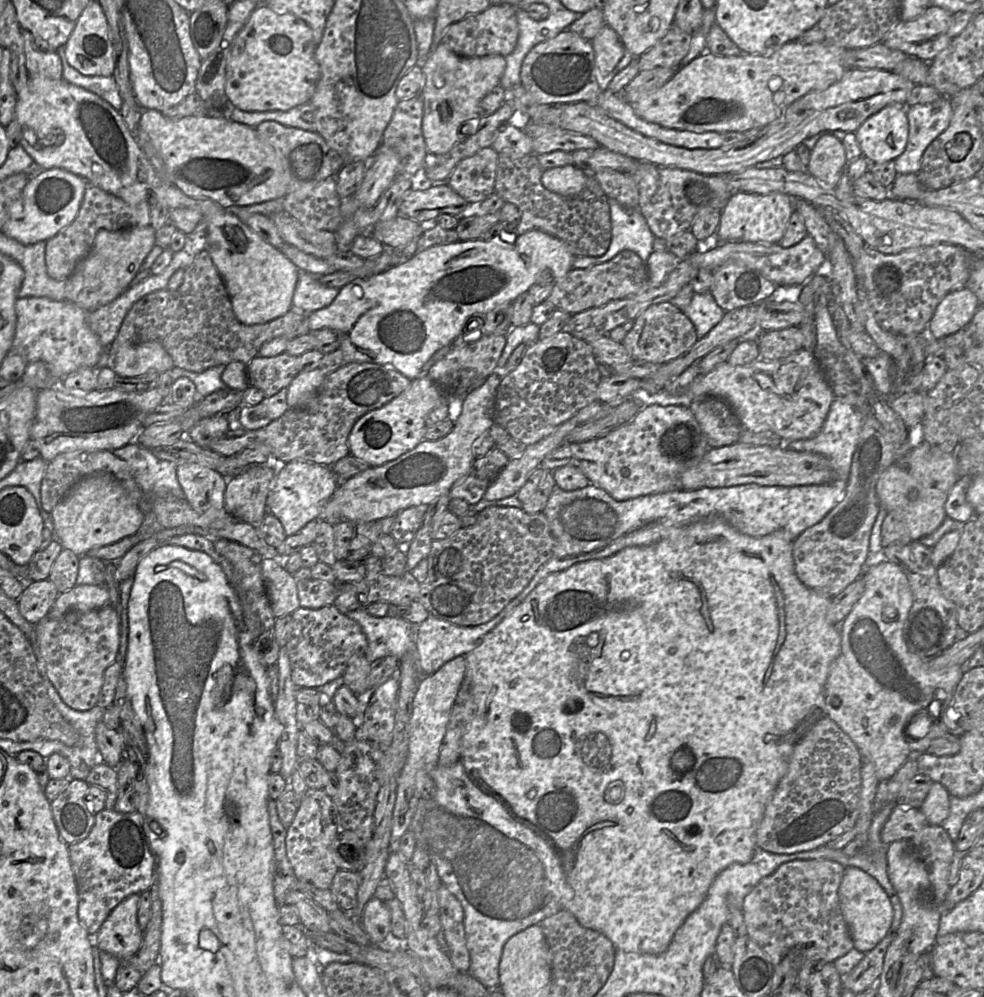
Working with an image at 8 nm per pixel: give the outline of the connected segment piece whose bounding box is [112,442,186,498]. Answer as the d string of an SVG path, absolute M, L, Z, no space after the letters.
M136 442L128 443L112 451L148 483L167 489L178 498L186 498L177 478L177 464L159 459L154 453Z

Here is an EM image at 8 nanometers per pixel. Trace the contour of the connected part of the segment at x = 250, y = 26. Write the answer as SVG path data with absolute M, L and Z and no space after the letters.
M260 4L239 31L228 54L225 94L231 108L288 111L310 102L320 78L310 27L293 14L276 14Z

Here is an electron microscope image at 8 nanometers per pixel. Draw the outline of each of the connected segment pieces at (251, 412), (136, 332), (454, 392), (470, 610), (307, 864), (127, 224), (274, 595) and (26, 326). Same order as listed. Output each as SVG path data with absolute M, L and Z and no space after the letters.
M283 388L275 395L265 397L257 405L242 404L240 425L248 430L261 429L282 416L288 409L287 388Z
M203 250L185 269L183 282L176 290L165 288L152 292L131 307L116 338L106 350L114 359L115 352L122 345L156 341L162 344L176 367L189 371L203 372L234 361L247 365L258 356L265 342L278 337L291 340L309 333L308 314L300 308L292 307L286 315L263 324L241 323L233 312L221 275L207 250Z
M488 335L475 342L452 344L451 350L423 374L426 374L445 395L447 403L449 403L450 398L463 398L472 390L472 387L476 383L486 380L487 377L497 371L498 361L506 345L506 341L506 335Z
M488 507L478 513L472 526L462 527L448 538L433 540L427 557L427 578L420 583L417 601L430 615L456 625L477 626L487 623L523 591L538 569L551 559L553 553L554 538L543 512L529 514L522 508Z
M308 788L300 800L299 808L291 825L287 828L286 854L298 881L306 881L320 889L329 889L339 868L334 862L332 842L338 832L336 809L324 790Z
M87 184L79 212L74 221L46 241L47 274L54 280L67 281L77 264L91 250L95 236L100 230L119 231L127 228L146 227L149 223L150 205L148 200L144 200L138 205L129 205L111 193Z
M273 558L262 559L261 567L274 616L291 615L300 607L294 575Z
M21 297L15 303L16 327L10 353L22 356L28 363L44 362L53 377L63 379L83 368L96 368L105 351L98 336L87 322L87 311L63 300L44 297Z

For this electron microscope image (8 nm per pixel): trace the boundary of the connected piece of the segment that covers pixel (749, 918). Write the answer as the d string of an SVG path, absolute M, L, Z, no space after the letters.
M794 860L780 865L745 897L741 911L747 935L769 956L773 966L788 962L799 971L806 963L834 962L854 949L838 896L845 869L843 865L832 860Z

